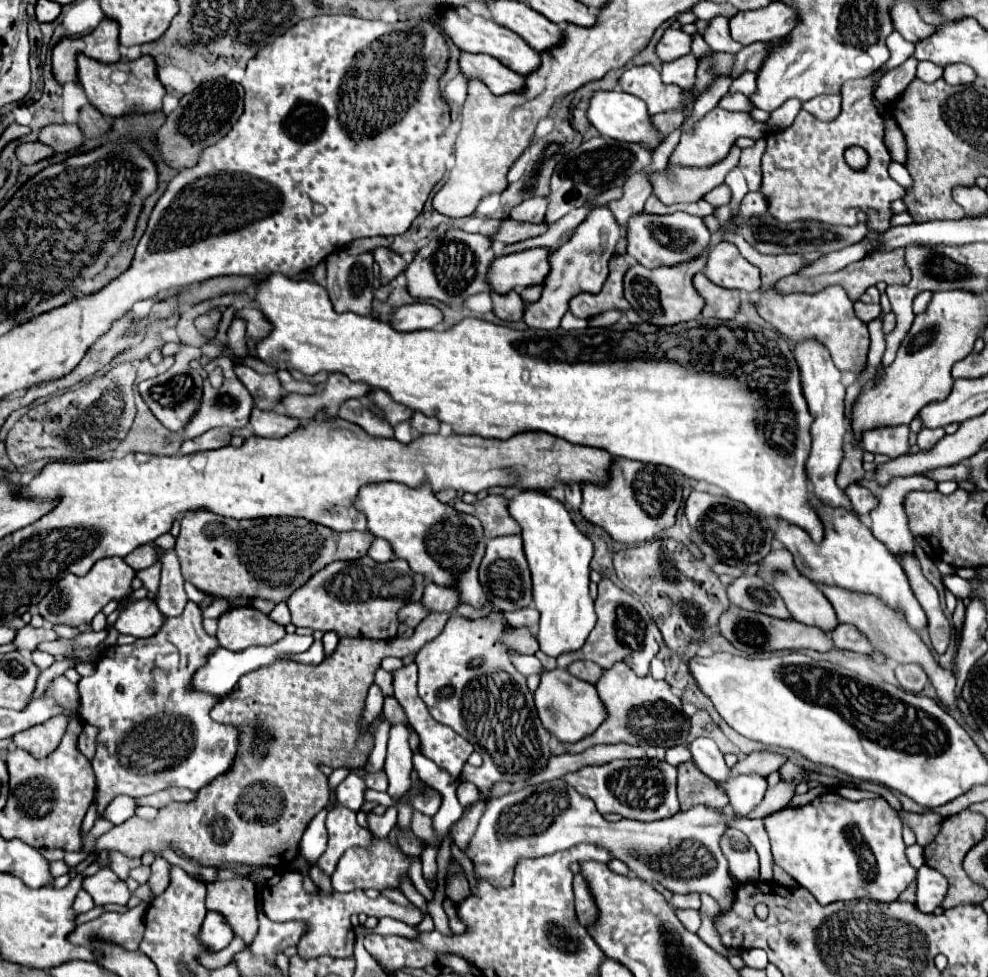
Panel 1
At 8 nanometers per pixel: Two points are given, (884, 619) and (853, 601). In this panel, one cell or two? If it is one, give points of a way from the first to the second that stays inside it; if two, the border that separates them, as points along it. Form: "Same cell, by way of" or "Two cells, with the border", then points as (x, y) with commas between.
Same cell, by way of (869, 606)

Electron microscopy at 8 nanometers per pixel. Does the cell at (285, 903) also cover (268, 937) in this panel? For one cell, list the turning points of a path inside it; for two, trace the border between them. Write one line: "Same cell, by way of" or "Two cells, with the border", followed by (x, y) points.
Two cells, with the border (264, 915), (273, 922), (300, 920), (308, 925), (308, 933), (304, 935), (303, 940), (297, 944), (297, 947)

